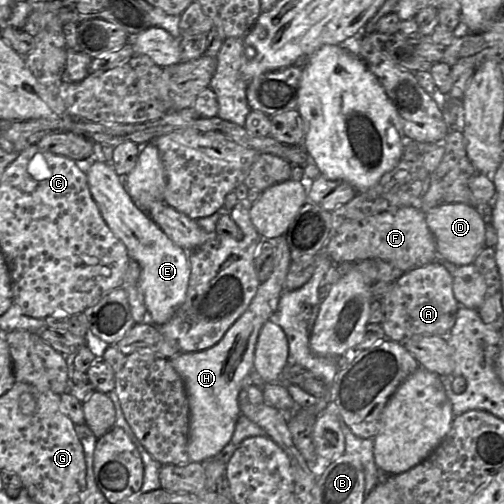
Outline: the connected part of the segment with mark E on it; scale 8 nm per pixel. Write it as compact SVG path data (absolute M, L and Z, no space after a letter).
M103 159L92 160L85 165L85 172L90 193L105 223L124 243L129 258L140 265L138 285L151 323L156 326L165 324L186 298L191 272L188 252L177 246L146 213L136 206L125 189L125 176L119 176L111 163Z

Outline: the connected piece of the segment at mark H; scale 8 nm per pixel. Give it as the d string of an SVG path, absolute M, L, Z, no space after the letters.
M284 235L277 237L274 268L270 277L260 283L247 310L230 326L223 337L212 347L179 353L170 363L184 382L189 404L189 434L187 452L192 462L204 462L216 456L231 440L237 419L241 415L239 392L243 380L254 370L254 353L259 332L276 310L282 286L292 260Z

